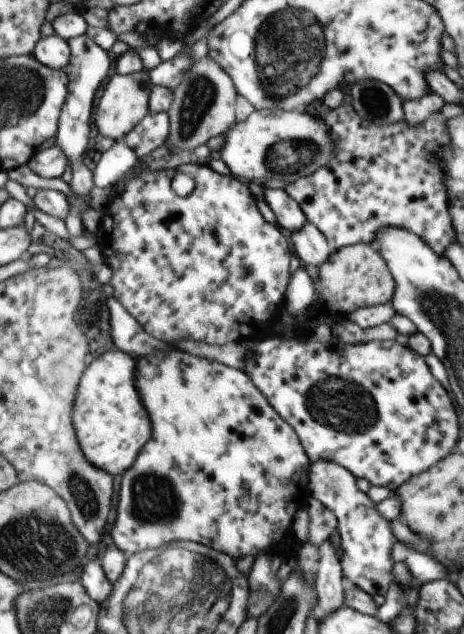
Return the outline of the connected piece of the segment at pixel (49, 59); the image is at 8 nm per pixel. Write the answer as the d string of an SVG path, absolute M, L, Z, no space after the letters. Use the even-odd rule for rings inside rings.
M55 33L38 41L33 56L46 67L65 71L71 58L71 49L68 41Z

